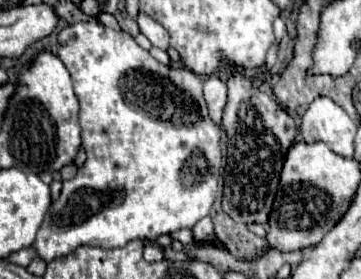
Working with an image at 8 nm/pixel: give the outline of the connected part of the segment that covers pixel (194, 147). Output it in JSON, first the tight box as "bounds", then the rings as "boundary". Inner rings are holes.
{"bounds":[33,17,221,261],"boundary":[[[95,17],[67,25],[59,31],[57,55],[71,73],[75,95],[79,97],[81,139],[87,161],[77,175],[63,181],[61,195],[51,203],[41,229],[33,241],[33,251],[43,261],[69,255],[81,245],[123,247],[131,239],[155,239],[183,227],[193,227],[205,217],[217,197],[221,169],[221,127],[213,125],[203,99],[203,79],[187,67],[163,65],[149,51],[141,49],[125,31],[113,31]]]}

